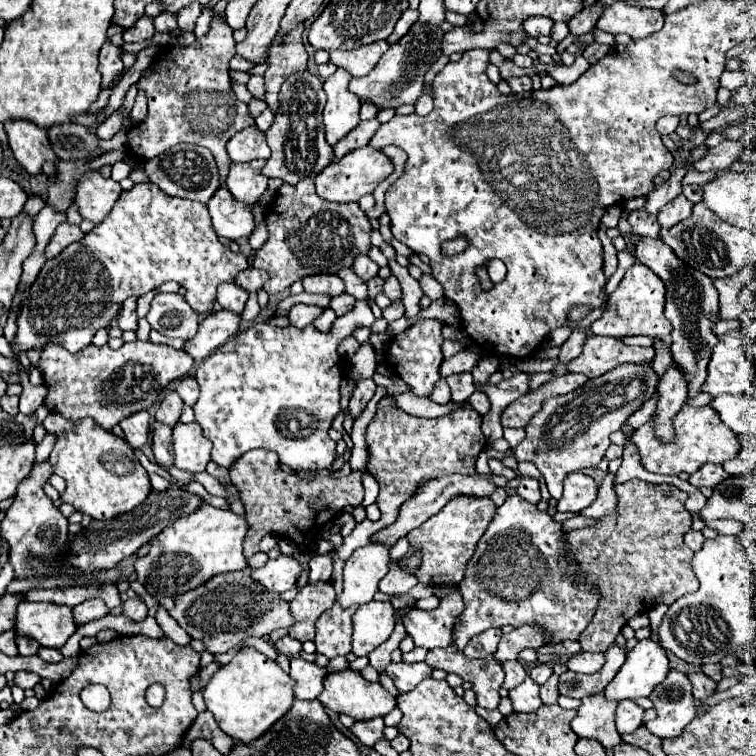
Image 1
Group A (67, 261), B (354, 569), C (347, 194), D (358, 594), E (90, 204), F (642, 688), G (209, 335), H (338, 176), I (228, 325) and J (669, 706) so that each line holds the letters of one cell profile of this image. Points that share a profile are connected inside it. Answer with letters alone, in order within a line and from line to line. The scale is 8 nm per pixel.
A
B D
C H
E
F
G I
J

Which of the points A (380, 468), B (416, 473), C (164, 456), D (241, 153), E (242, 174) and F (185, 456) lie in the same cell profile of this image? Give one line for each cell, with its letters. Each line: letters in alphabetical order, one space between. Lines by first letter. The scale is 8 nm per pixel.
A B
C
D
E
F

